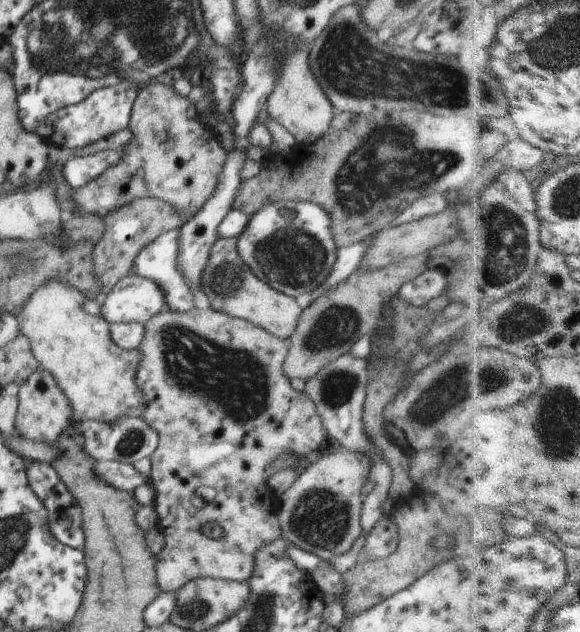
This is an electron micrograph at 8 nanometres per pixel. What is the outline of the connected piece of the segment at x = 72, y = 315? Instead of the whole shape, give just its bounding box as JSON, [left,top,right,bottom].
[16,280,147,424]

